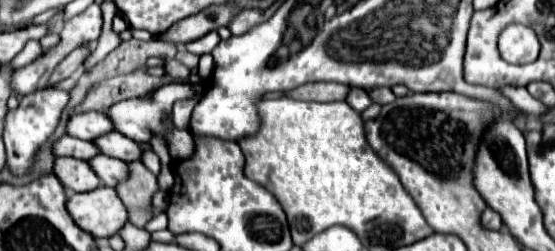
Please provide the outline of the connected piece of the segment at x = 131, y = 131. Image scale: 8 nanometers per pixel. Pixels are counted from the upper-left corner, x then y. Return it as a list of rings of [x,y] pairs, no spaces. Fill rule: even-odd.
[[[168,83],[168,85],[162,85],[152,99],[146,99],[146,97],[140,97],[140,99],[128,99],[128,101],[120,101],[112,107],[106,109],[106,115],[108,119],[112,119],[112,123],[116,123],[116,131],[130,137],[130,139],[136,139],[138,143],[148,143],[150,137],[154,133],[160,133],[164,135],[164,129],[166,129],[166,121],[164,121],[164,113],[170,113],[172,111],[172,105],[180,99],[190,99],[198,93],[202,93],[204,87],[202,85],[192,85],[192,83]]]

